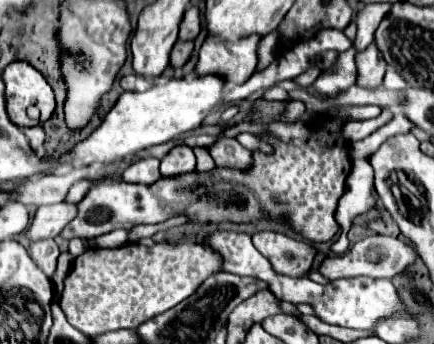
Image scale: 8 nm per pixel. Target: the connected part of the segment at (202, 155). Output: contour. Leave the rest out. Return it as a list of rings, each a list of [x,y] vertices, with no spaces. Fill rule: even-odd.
[[[195,146],[193,152],[197,156],[197,172],[211,172],[215,168],[215,162],[211,160],[209,152],[203,146]]]

